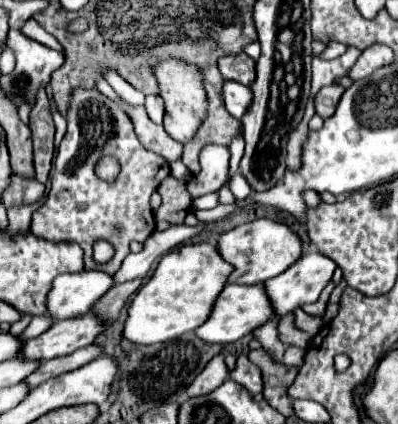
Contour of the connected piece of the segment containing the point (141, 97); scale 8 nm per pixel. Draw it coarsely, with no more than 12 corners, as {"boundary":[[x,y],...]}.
{"boundary":[[113,68],[103,72],[103,78],[125,102],[145,102],[145,94],[133,88]]}

